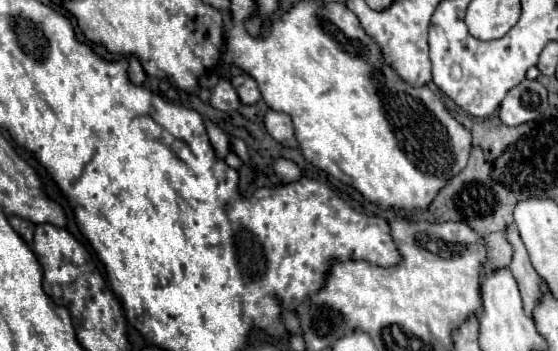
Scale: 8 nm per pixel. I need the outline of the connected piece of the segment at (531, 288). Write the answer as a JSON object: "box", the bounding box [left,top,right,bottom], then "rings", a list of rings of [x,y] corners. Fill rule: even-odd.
{"box":[505,224,541,316],"rings":[[[509,224],[505,228],[505,240],[513,246],[513,260],[511,260],[511,272],[519,284],[519,292],[521,292],[521,300],[523,300],[523,308],[525,314],[531,316],[533,306],[539,302],[541,298],[541,288],[539,288],[539,274],[533,270],[527,250],[519,238],[519,232],[513,224]]]}

